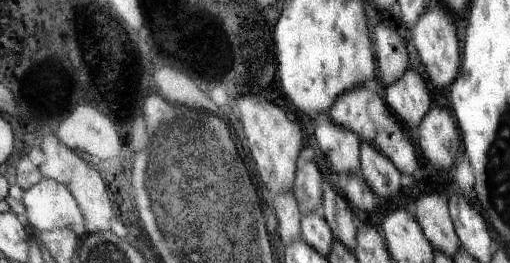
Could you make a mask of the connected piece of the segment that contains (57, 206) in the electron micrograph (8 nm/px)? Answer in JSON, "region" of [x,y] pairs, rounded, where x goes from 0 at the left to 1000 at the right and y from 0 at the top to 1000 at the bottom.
{"region":[[[84,677],[47,726],[43,768],[51,787],[47,844],[73,882],[106,871],[141,871],[155,920],[173,890],[161,802],[122,696]]]}

